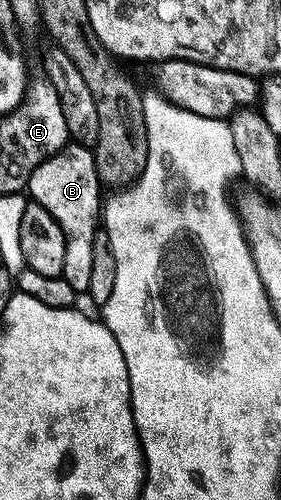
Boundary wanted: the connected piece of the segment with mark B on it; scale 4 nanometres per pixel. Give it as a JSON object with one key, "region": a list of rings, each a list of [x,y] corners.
{"region":[[[71,142],[48,157],[30,175],[29,198],[48,209],[66,238],[61,276],[68,281],[68,285],[72,285],[75,293],[88,292],[88,281],[92,273],[92,245],[94,235],[100,230],[100,208],[104,203],[98,191],[100,184],[93,150],[76,142]]]}

